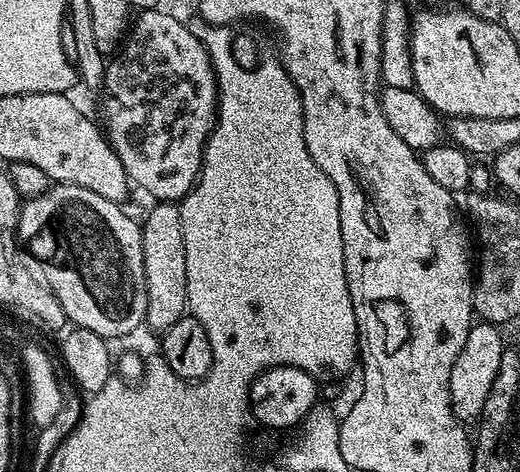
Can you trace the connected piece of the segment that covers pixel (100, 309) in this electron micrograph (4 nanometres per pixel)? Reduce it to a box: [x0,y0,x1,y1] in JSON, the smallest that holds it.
[17,183,147,339]

